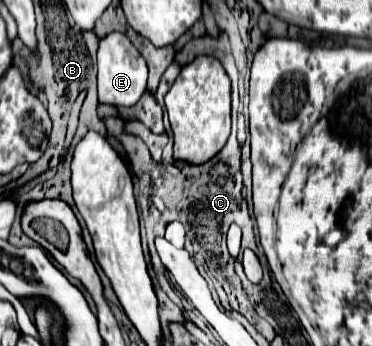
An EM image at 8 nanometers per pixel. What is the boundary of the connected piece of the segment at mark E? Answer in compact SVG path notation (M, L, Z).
M111 33L101 39L97 51L97 65L99 65L99 75L97 75L99 103L115 107L133 107L139 101L139 97L145 93L147 63L123 33Z

